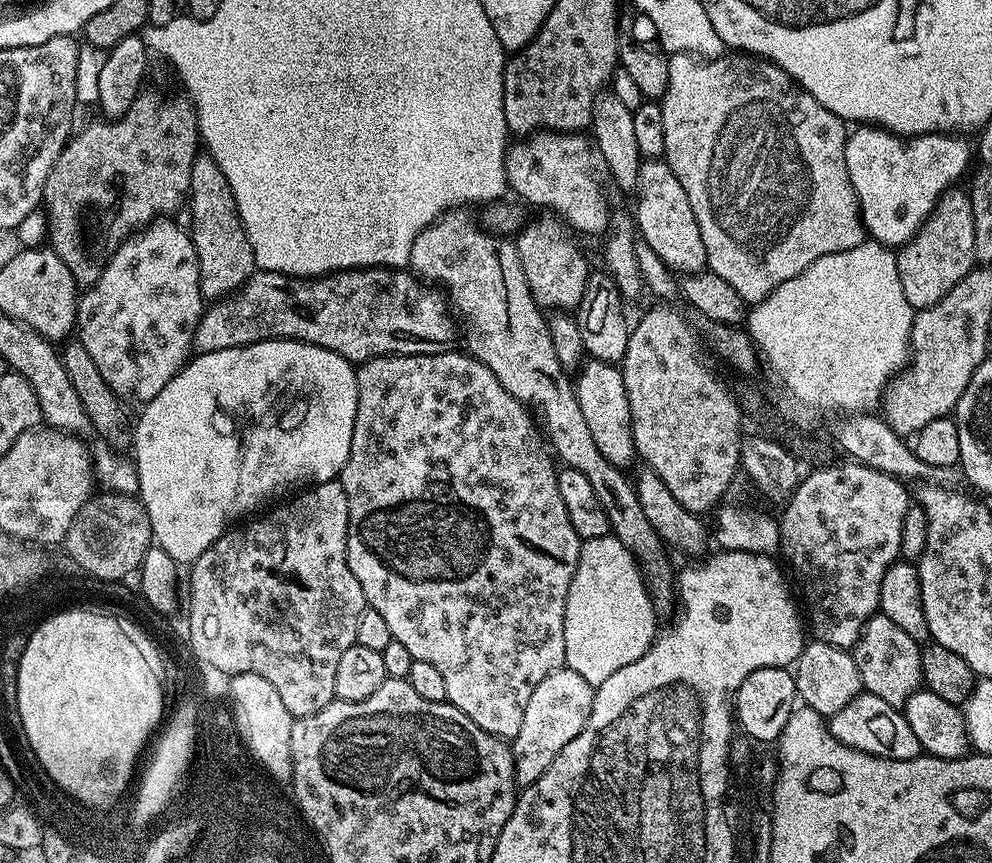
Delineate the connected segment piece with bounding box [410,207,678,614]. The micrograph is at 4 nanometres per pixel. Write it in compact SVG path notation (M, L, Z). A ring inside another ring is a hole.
M463 207L449 208L434 223L426 226L426 230L422 230L422 234L418 234L418 238L414 238L414 246L410 250L411 271L421 281L443 289L446 293L447 303L451 305L455 315L462 321L462 336L463 339L464 336L468 339L468 345L466 345L468 355L475 356L477 360L482 361L515 400L519 400L521 404L534 410L542 425L543 433L546 435L547 443L550 445L551 451L558 457L559 463L565 468L578 470L578 474L583 474L590 481L590 486L594 486L594 494L598 494L598 502L602 502L602 510L606 510L608 515L611 535L620 539L622 544L628 547L639 561L657 613L664 614L671 608L673 611L678 597L674 568L672 572L672 564L668 561L667 554L664 553L666 545L654 530L654 526L650 526L649 520L646 519L646 513L642 510L642 502L638 502L635 483L629 477L627 480L621 469L615 468L609 460L602 456L597 443L594 442L593 435L586 427L582 406L578 406L573 377L564 371L564 367L558 362L558 354L554 354L554 342L550 338L545 313L536 300L528 295L526 274L522 274L522 262L518 258L515 243L504 244L505 237L503 235L489 232L487 228L478 223L477 217L475 220L468 212L471 211L465 210ZM508 292L517 292L524 299L524 332L515 332L512 329L512 300L508 297Z

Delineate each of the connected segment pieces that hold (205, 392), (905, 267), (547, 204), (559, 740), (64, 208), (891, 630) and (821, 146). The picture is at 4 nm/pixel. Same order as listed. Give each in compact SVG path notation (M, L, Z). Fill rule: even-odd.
M263 340L257 344L247 344L241 348L231 348L230 350L214 350L213 352L202 352L193 355L191 359L185 363L184 367L176 373L174 378L170 378L170 382L166 382L166 386L162 386L162 390L158 390L158 394L147 404L139 409L140 417L134 420L134 431L130 436L130 452L136 462L138 470L138 486L140 487L138 499L144 505L146 514L150 518L150 526L152 527L152 539L162 550L166 550L166 554L170 554L170 558L174 558L177 565L188 566L193 560L196 560L203 554L205 550L213 544L219 536L223 536L237 523L239 516L244 516L247 512L255 510L259 504L264 504L267 500L276 500L279 496L284 496L287 492L291 494L299 493L301 490L307 490L318 484L325 484L331 480L337 479L340 473L344 471L346 462L350 458L350 438L354 434L354 418L358 414L358 382L356 381L356 368L353 361L342 358L342 354L334 354L334 350L326 350L322 346L314 346L307 344L301 340Z
M953 186L941 196L935 212L916 235L896 252L898 278L902 278L906 302L910 302L914 310L934 306L962 282L965 274L974 267L975 260L972 198L965 189L963 192L960 186Z
M541 130L523 142L509 143L504 154L504 169L509 189L516 191L526 203L537 204L540 207L537 209L559 216L577 233L585 232L588 236L607 233L610 227L608 200L603 186L596 181L596 175L602 172L602 161L595 143L587 135Z
M567 666L546 674L546 678L534 686L534 694L530 694L530 702L526 702L522 730L518 730L516 737L510 741L514 774L521 789L536 784L550 762L558 758L558 754L570 741L578 738L592 713L593 695L594 685Z
M141 91L137 100L126 110L126 114L115 118L99 118L93 124L88 124L84 129L77 131L75 135L65 144L62 154L58 154L58 162L50 170L50 174L44 183L44 198L42 201L43 215L48 217L48 240L53 252L70 266L70 274L75 278L77 285L91 286L98 282L102 270L110 262L110 258L129 236L140 231L141 228L148 227L153 220L157 218L168 218L180 208L180 203L185 203L188 191L190 190L190 172L194 170L194 158L201 151L202 141L200 138L200 127L196 117L196 108L187 95L180 96L163 96L160 92Z
M879 614L864 623L856 645L850 649L858 674L864 683L863 691L890 702L890 706L903 709L910 694L921 691L924 675L922 674L921 645L906 630L900 629L890 618Z
M677 52L669 55L668 69L670 82L666 86L663 100L659 101L662 106L662 130L666 134L663 159L670 166L670 170L674 170L674 178L682 182L682 190L686 190L686 198L690 198L694 218L698 218L698 230L702 234L702 243L706 245L707 271L718 274L718 278L722 278L725 282L730 282L730 286L734 286L734 290L742 294L744 301L754 305L769 296L778 286L782 286L782 282L802 274L802 270L806 270L806 266L810 266L818 258L850 250L864 243L866 233L864 223L860 220L860 203L854 194L850 174L846 170L846 142L849 129L845 121L830 110L826 110L826 106L819 104L779 66L771 64L769 60L761 60L758 56L725 54L701 58L692 55L691 52Z

